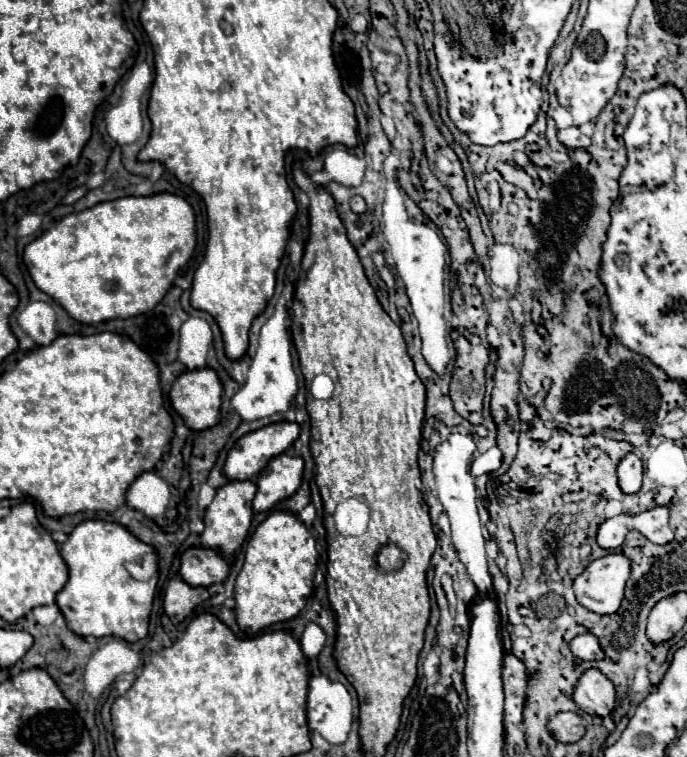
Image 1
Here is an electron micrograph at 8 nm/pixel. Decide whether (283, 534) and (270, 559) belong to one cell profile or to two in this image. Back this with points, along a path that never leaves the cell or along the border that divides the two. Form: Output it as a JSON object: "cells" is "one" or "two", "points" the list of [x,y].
{"cells":"one","points":[[277,552]]}

